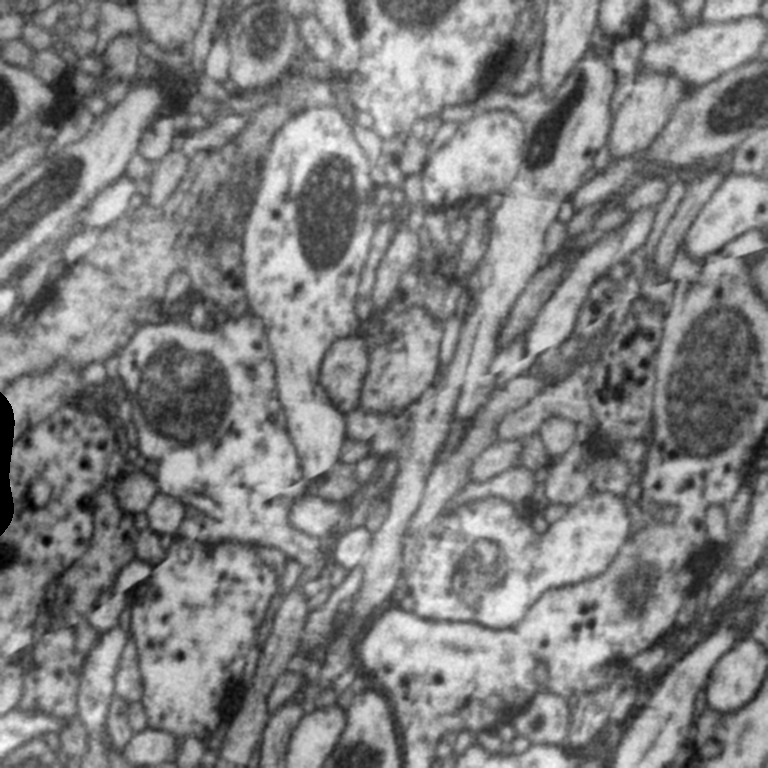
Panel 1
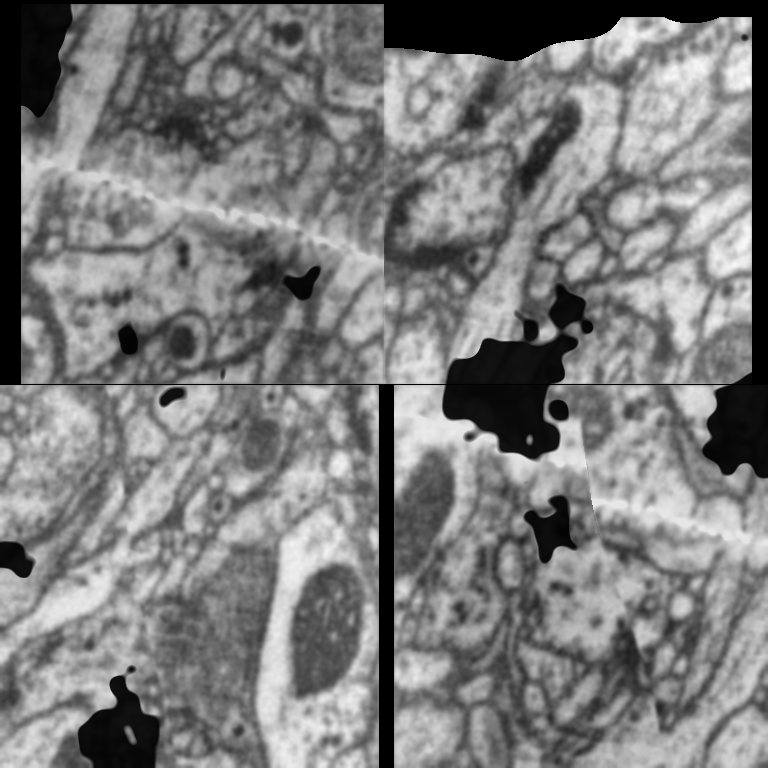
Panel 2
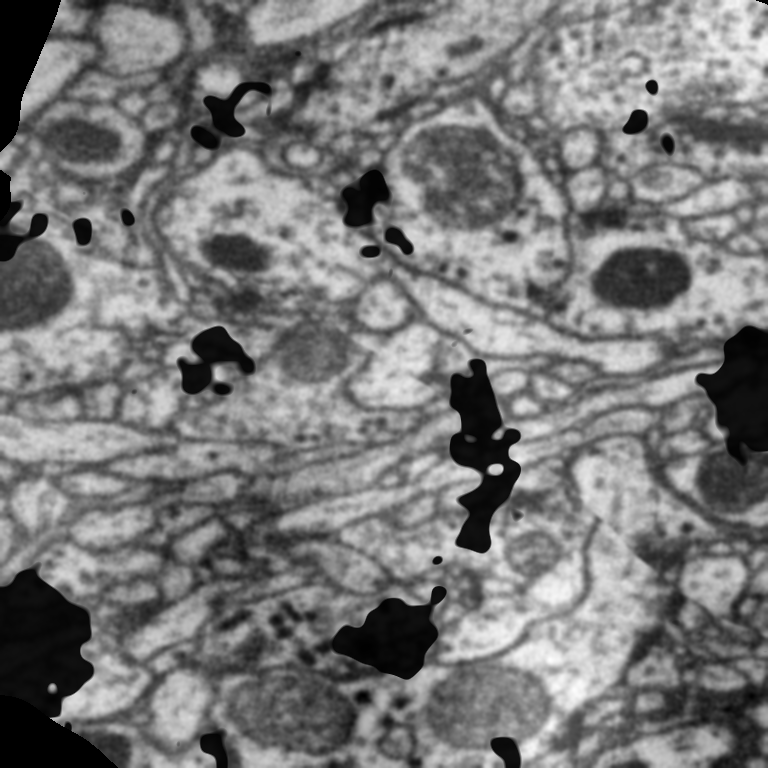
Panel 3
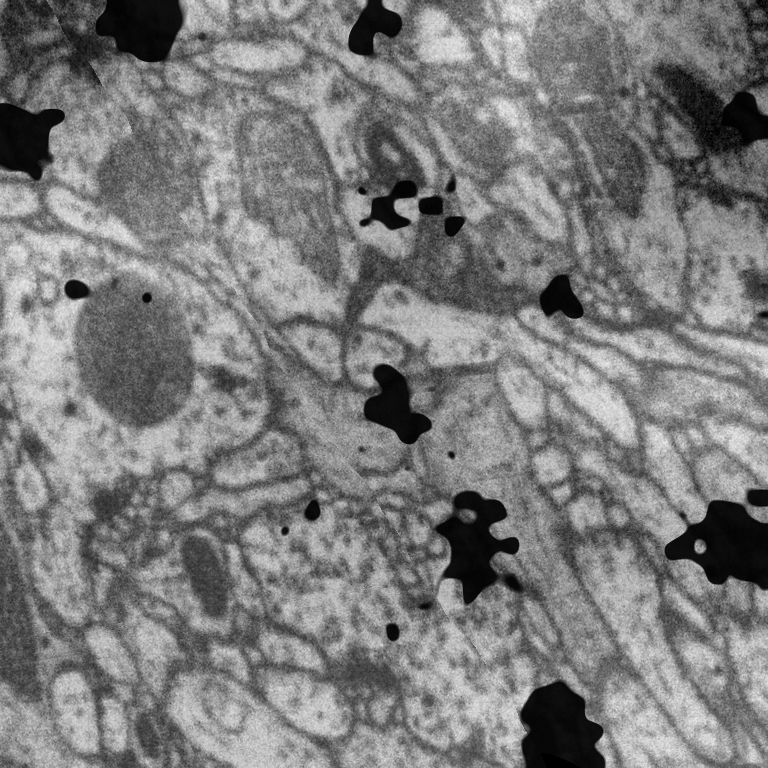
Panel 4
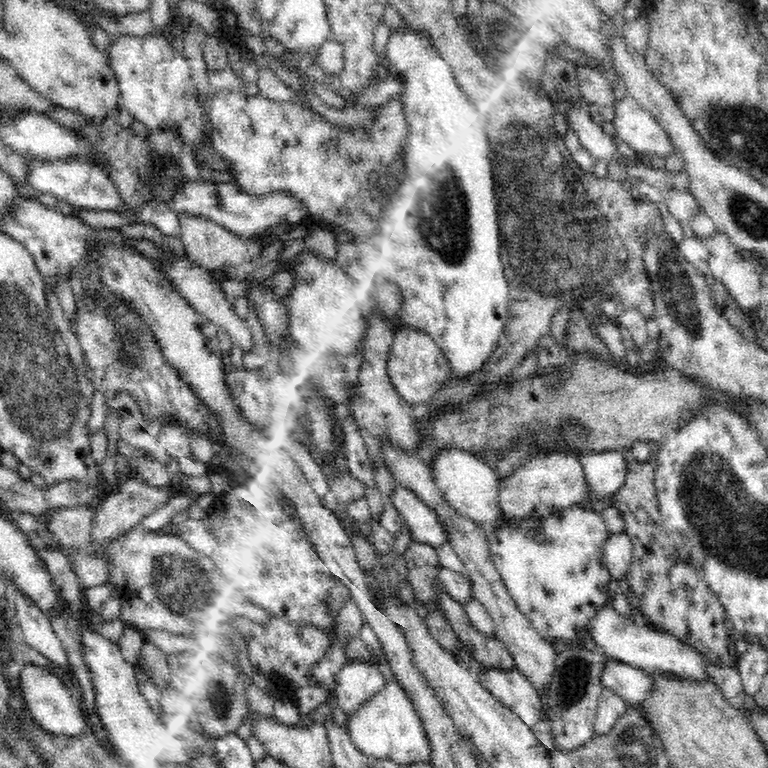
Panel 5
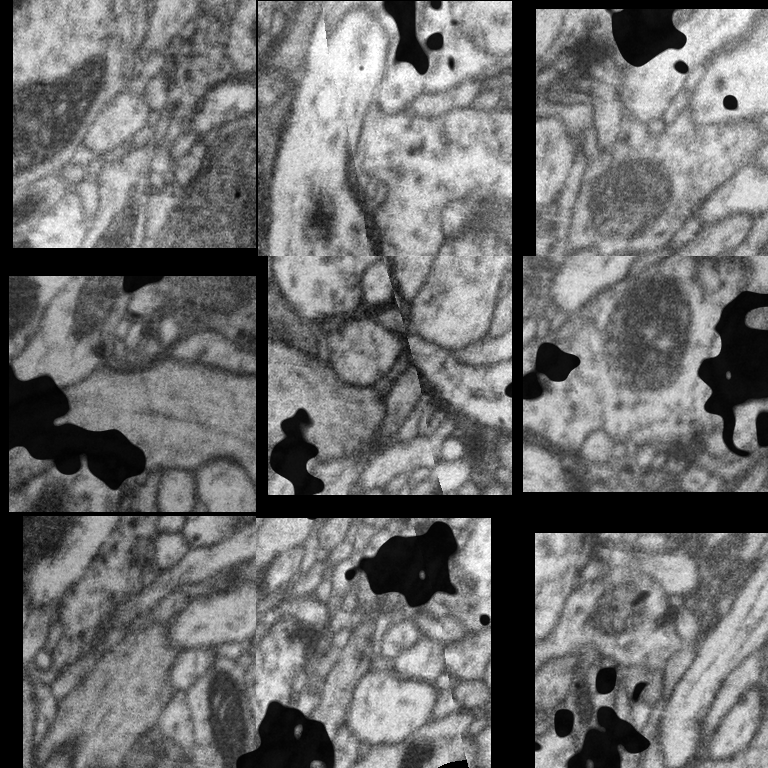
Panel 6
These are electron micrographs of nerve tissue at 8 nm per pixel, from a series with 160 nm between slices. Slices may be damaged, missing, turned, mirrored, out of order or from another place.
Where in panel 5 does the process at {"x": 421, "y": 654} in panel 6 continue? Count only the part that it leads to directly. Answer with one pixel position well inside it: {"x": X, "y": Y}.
{"x": 359, "y": 683}

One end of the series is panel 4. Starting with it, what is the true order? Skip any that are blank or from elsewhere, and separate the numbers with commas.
4, 6, 5, 2, 1, 3

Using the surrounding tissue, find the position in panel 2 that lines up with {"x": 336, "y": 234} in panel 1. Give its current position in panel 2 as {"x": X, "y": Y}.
{"x": 331, "y": 647}

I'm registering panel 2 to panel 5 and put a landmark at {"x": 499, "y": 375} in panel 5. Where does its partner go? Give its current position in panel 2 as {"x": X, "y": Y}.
{"x": 669, "y": 411}

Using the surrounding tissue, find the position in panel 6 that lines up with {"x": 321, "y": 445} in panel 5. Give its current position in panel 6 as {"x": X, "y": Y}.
{"x": 453, "y": 456}

